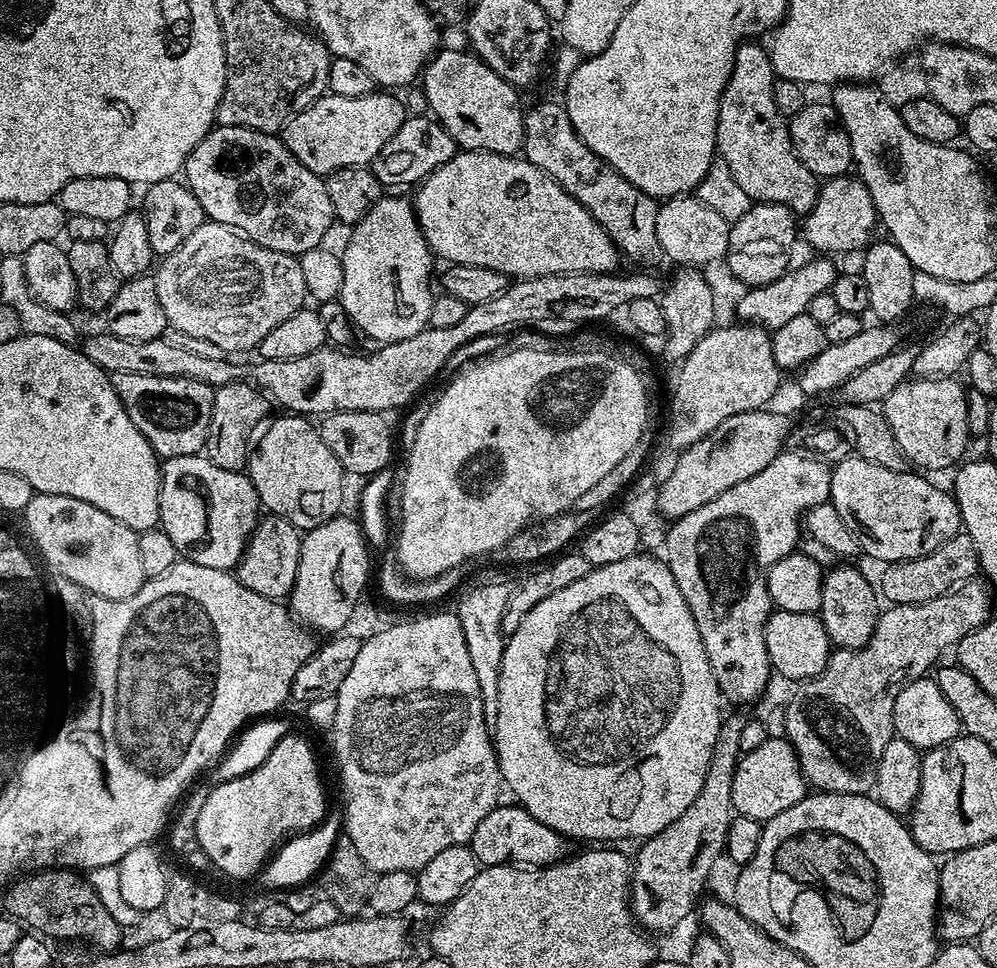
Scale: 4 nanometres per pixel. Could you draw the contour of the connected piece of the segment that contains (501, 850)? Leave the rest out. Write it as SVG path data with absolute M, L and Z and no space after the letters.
M512 804L506 805L505 808L492 808L490 814L486 814L482 822L478 822L478 830L474 830L470 847L481 865L514 864L543 868L546 864L555 864L556 861L565 859L565 837L550 826L538 822L538 818L534 818L525 808Z

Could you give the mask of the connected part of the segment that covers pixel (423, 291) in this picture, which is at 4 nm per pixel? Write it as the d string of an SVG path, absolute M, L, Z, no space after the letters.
M381 198L351 225L340 256L342 290L338 297L351 327L380 344L393 344L429 327L434 292L428 289L434 253L416 220L413 201Z

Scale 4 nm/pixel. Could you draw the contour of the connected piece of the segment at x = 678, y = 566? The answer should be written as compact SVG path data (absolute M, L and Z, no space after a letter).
M785 450L779 452L754 478L746 478L746 482L738 482L738 486L730 486L726 494L718 494L714 502L706 502L706 506L698 506L698 510L690 510L682 518L671 521L670 529L664 536L663 559L666 561L670 574L674 574L674 582L678 582L678 590L682 590L682 598L686 598L686 606L690 606L690 614L694 614L694 622L702 634L702 646L706 646L706 658L710 658L710 670L714 670L714 678L718 682L723 699L732 703L732 706L744 706L740 704L752 704L768 688L768 679L773 679L774 673L772 663L768 657L766 648L766 638L764 637L764 627L769 616L774 611L774 605L770 598L768 589L768 572L782 558L786 558L791 552L797 551L802 539L802 521L804 515L814 506L829 503L830 482L832 481L832 468L827 459L821 458L807 450Z

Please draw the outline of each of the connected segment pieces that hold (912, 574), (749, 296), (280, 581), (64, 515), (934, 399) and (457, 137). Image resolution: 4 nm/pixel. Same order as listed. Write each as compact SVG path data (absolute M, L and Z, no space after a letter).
M958 534L942 546L938 546L930 554L919 556L913 560L893 560L878 580L878 592L889 605L893 604L921 604L930 602L930 598L938 598L942 594L951 592L960 584L968 580L977 579L980 572L980 560L972 545L972 539L966 534Z
M816 258L808 260L805 264L789 267L777 280L769 284L757 284L744 290L736 300L736 312L741 321L746 324L758 324L761 328L774 330L798 318L798 314L808 311L810 302L818 298L818 294L829 291L832 283L836 281L838 268L831 264L831 259Z
M268 514L257 519L256 529L252 531L234 569L236 579L242 586L254 590L254 594L262 594L268 600L283 601L291 593L298 572L301 539L301 529L295 528L286 518Z
M42 492L33 495L24 507L22 519L52 572L75 582L85 593L93 592L93 597L102 600L121 600L130 598L144 585L146 578L138 562L137 532L90 506L90 502Z
M951 376L909 378L903 380L882 401L886 422L890 422L890 430L894 430L894 438L905 461L913 469L928 474L940 472L943 468L951 469L961 459L959 456L967 450L970 441L966 422L968 394L965 385L960 385L958 381Z
M456 48L437 51L422 69L422 87L428 112L445 128L450 138L454 138L457 149L493 152L499 156L516 156L523 149L525 109L520 108L521 93L510 82L494 74L494 70L471 51L459 52Z

